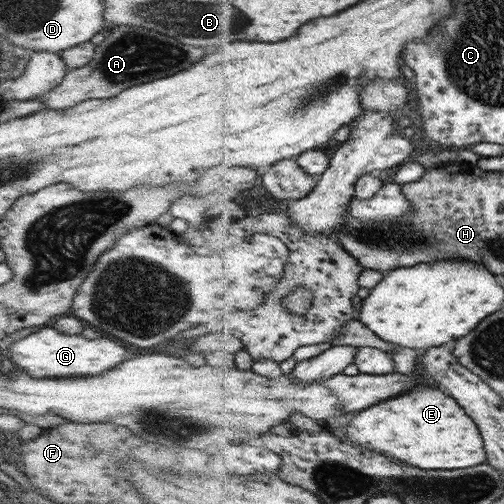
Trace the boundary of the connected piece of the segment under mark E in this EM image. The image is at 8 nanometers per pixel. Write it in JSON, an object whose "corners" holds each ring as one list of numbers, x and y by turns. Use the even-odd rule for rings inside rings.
{"corners":[[418,386,410,394,360,411,350,426,338,430,338,435,345,443,372,448,421,469,458,470,487,463,483,435,480,436,480,428,474,422,454,396,434,386]]}

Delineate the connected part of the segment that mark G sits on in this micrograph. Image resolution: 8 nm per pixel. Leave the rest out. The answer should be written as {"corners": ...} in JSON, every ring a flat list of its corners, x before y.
{"corners":[[51,324,20,340,15,340,11,343,10,350,2,354,2,357,4,355,12,359,16,368,20,368,20,370,28,372,30,376,39,379,96,376,112,371,112,368,118,367,118,364,124,363,124,360,134,358,132,350,128,350,126,346,111,340,109,336,88,340,88,337,82,334,70,336,61,333]]}

